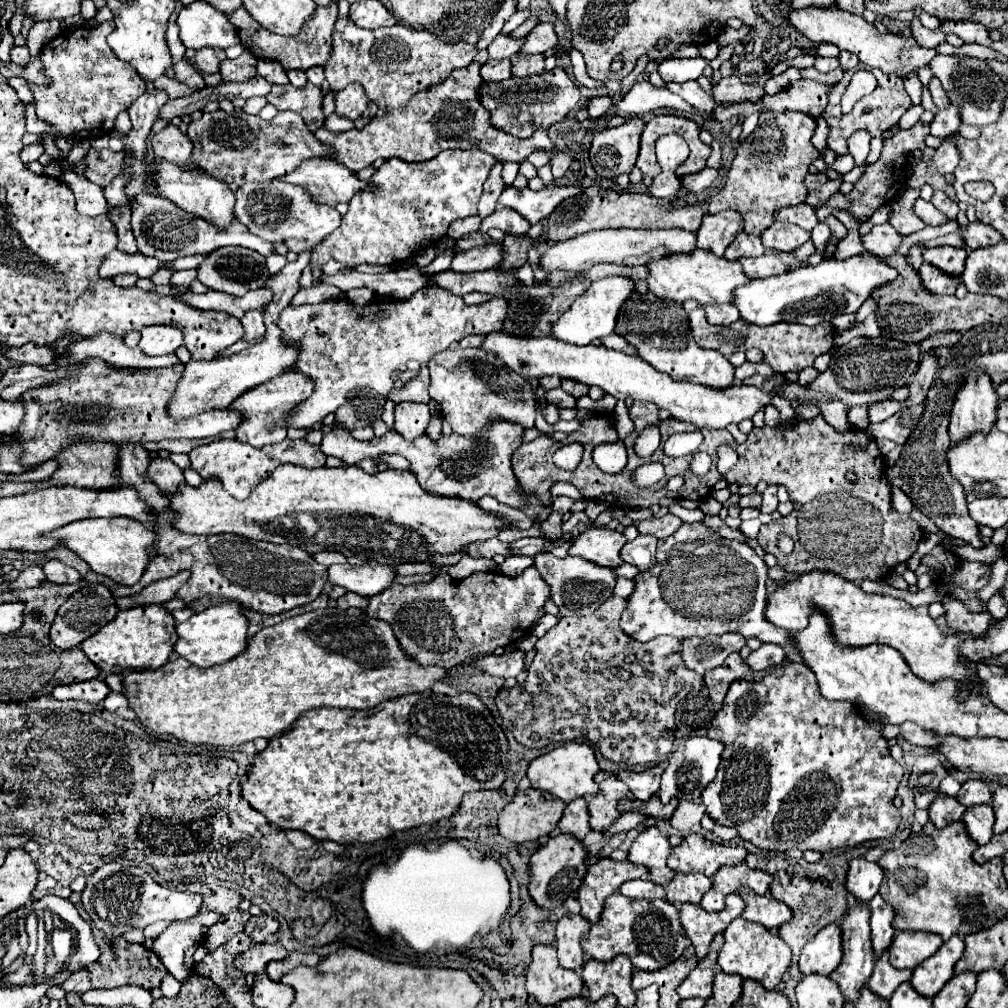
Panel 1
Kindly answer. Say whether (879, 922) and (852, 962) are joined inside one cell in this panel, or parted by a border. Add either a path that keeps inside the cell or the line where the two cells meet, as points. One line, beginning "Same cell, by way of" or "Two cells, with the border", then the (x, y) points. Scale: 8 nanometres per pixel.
Two cells, with the border (867, 903), (869, 908), (871, 941), (873, 944), (873, 953), (875, 959)

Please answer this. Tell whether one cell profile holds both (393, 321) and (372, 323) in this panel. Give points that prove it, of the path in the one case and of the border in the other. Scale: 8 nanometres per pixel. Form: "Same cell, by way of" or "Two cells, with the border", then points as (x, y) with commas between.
Same cell, by way of (382, 323)

